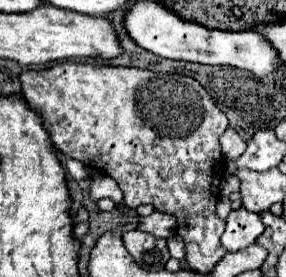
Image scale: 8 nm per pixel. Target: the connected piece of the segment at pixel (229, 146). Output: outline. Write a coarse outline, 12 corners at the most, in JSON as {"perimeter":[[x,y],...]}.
{"perimeter":[[234,128],[222,134],[222,154],[224,158],[236,160],[246,150]]}

